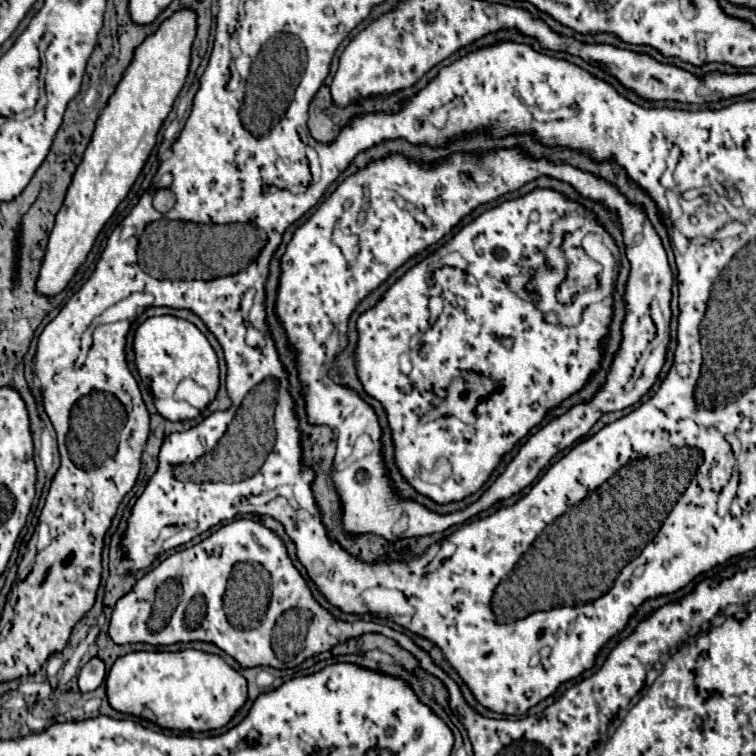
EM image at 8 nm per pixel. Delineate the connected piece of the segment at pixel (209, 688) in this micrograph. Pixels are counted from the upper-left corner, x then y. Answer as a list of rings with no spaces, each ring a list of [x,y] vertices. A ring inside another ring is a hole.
[[[201,650],[129,652],[111,666],[107,680],[109,704],[169,730],[207,732],[223,728],[247,700],[247,680],[221,656]]]

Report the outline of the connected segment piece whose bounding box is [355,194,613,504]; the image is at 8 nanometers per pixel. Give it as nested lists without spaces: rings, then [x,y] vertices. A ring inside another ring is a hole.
[[[553,194],[553,204],[551,204],[551,208],[547,208],[547,206],[545,206],[545,208],[541,208],[541,206],[533,204],[533,198],[529,200],[529,196],[527,196],[527,198],[523,196],[523,198],[515,198],[515,200],[503,202],[501,206],[497,206],[497,208],[493,208],[493,210],[483,212],[477,220],[473,220],[469,226],[465,226],[465,228],[463,228],[457,236],[453,236],[453,240],[449,240],[449,242],[447,242],[443,248],[439,248],[433,256],[425,258],[422,262],[414,266],[414,268],[411,268],[411,270],[409,270],[403,278],[399,278],[399,280],[397,280],[397,282],[395,282],[395,284],[393,284],[393,286],[385,292],[385,296],[383,296],[383,300],[381,300],[379,304],[377,304],[375,308],[371,308],[369,312],[361,314],[361,316],[359,316],[359,320],[357,320],[357,330],[359,330],[359,348],[357,348],[357,352],[355,352],[355,358],[357,358],[357,374],[359,374],[359,380],[363,382],[365,392],[379,400],[379,402],[385,406],[385,410],[389,408],[389,412],[387,412],[387,419],[389,426],[391,426],[391,430],[393,430],[393,440],[395,440],[395,460],[397,460],[397,466],[399,466],[401,474],[407,478],[407,482],[409,482],[409,484],[413,484],[413,488],[415,488],[417,492],[421,492],[421,494],[429,496],[431,500],[435,500],[435,502],[439,502],[439,504],[453,502],[453,500],[463,500],[465,496],[469,496],[469,494],[477,492],[477,490],[479,490],[479,488],[487,482],[487,478],[491,476],[491,472],[497,468],[497,464],[499,464],[501,456],[503,456],[503,454],[507,454],[507,452],[509,452],[509,450],[511,450],[511,448],[513,448],[513,446],[515,446],[515,444],[523,438],[523,436],[527,436],[527,434],[529,434],[529,430],[531,430],[533,426],[537,426],[537,424],[543,420],[543,416],[547,414],[547,410],[551,410],[551,408],[553,408],[553,406],[557,406],[561,400],[565,400],[567,396],[575,394],[577,390],[581,390],[581,388],[585,386],[587,378],[591,376],[591,372],[595,372],[595,370],[599,368],[599,362],[601,362],[601,338],[607,334],[607,330],[609,330],[609,322],[611,322],[611,314],[613,314],[611,298],[607,298],[607,300],[603,300],[603,302],[597,302],[597,304],[587,306],[587,308],[583,310],[583,320],[581,320],[581,324],[577,324],[577,326],[549,324],[549,322],[545,322],[545,320],[543,320],[543,314],[535,308],[535,304],[533,304],[533,302],[519,298],[515,292],[511,292],[511,290],[509,290],[509,286],[507,286],[507,282],[505,282],[507,278],[511,278],[511,276],[519,276],[519,274],[525,274],[525,272],[529,272],[529,270],[535,270],[535,268],[539,268],[539,266],[545,262],[545,248],[547,248],[547,246],[549,246],[549,242],[551,242],[551,226],[553,226],[553,222],[557,222],[561,216],[567,216],[567,204],[569,204],[567,200],[559,200],[559,204],[557,204],[555,194]],[[443,266],[457,267],[462,270],[467,269],[467,278],[474,278],[473,276],[475,276],[477,284],[475,284],[475,286],[471,286],[471,284],[467,284],[465,280],[461,282],[461,278],[465,278],[465,272],[461,272],[461,270],[457,270],[457,268],[441,268],[441,270],[435,270],[435,272],[431,273],[429,272],[433,271],[435,268]],[[451,278],[459,278],[459,280],[457,280],[459,284],[455,284],[455,286],[453,286],[453,288],[459,288],[459,292],[453,292],[453,294],[451,294],[451,290],[449,290],[449,288],[451,288]],[[433,294],[437,294],[439,298],[445,298],[445,302],[451,302],[451,304],[449,304],[449,306],[445,306],[443,314],[437,318],[435,326],[423,334],[421,350],[415,350],[415,364],[413,364],[413,370],[411,370],[411,374],[409,374],[409,376],[405,376],[405,374],[401,374],[401,370],[399,370],[399,357],[402,353],[407,352],[407,346],[410,338],[413,338],[413,336],[415,336],[415,334],[417,334],[423,326],[427,326],[427,324],[429,324],[429,322],[427,322],[427,302],[429,302],[429,296],[433,296]],[[409,322],[415,322],[415,330],[409,330],[409,328],[407,328],[407,326],[409,326]],[[467,372],[475,372],[475,374],[487,376],[487,378],[491,378],[491,380],[493,380],[493,384],[497,386],[497,390],[495,390],[493,394],[489,394],[487,398],[479,400],[479,404],[477,404],[477,408],[475,408],[475,416],[477,416],[475,424],[471,424],[471,426],[469,426],[469,424],[463,424],[461,420],[453,420],[453,418],[441,418],[439,422],[423,424],[423,420],[421,420],[421,418],[423,418],[423,416],[431,410],[431,406],[433,406],[433,396],[447,396],[447,386],[451,384],[451,380],[453,380],[453,378],[457,378],[457,376],[465,376]],[[439,458],[447,458],[447,460],[449,460],[449,464],[451,464],[451,476],[449,476],[443,484],[431,484],[431,482],[427,482],[427,480],[423,478],[423,474],[425,474],[425,470],[433,470],[433,466],[435,466],[435,462],[437,462]]]

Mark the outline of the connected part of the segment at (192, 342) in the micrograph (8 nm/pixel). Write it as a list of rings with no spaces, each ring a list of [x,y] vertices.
[[[175,316],[147,318],[135,332],[133,350],[135,350],[135,360],[137,360],[137,370],[141,374],[141,380],[153,394],[155,408],[163,418],[171,422],[183,422],[183,420],[193,420],[201,416],[201,412],[191,408],[187,402],[173,400],[175,388],[183,378],[193,378],[199,386],[207,388],[207,392],[211,394],[211,400],[217,396],[219,360],[209,340],[199,332],[195,324]]]

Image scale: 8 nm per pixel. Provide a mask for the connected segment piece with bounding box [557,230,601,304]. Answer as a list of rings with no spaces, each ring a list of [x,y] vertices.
[[[577,230],[573,234],[565,234],[563,240],[563,252],[569,260],[567,268],[567,280],[563,282],[563,288],[559,290],[559,300],[563,304],[569,304],[577,292],[585,292],[597,286],[597,276],[601,272],[601,264],[593,262],[581,248],[581,238],[585,236],[583,230]]]

